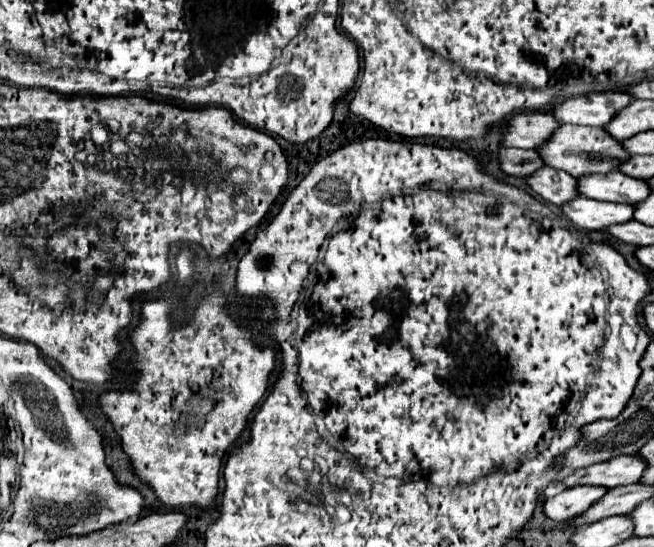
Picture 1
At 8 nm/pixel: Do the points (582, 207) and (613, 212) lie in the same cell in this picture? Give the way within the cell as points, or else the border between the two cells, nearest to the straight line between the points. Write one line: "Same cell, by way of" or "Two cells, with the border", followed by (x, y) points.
Same cell, by way of (598, 213)

